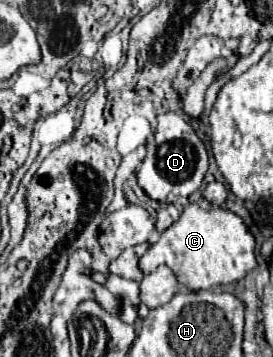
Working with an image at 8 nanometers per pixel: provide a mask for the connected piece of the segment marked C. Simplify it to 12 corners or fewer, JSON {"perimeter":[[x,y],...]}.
{"perimeter":[[184,207],[138,261],[192,291],[256,269],[254,237],[222,207]]}

